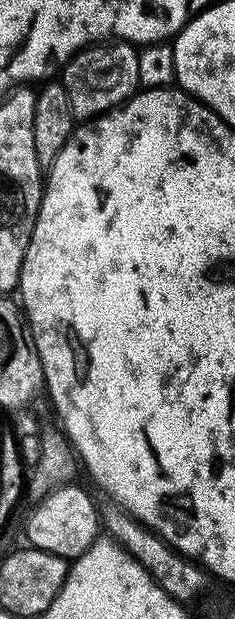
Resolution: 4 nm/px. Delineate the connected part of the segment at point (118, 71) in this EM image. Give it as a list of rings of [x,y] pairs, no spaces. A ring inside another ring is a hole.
[[[95,43],[83,48],[66,62],[60,73],[62,86],[68,91],[68,103],[72,103],[75,118],[93,119],[102,113],[117,109],[123,101],[130,100],[139,88],[138,84],[138,49],[130,43]]]

